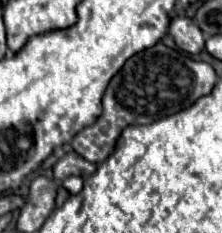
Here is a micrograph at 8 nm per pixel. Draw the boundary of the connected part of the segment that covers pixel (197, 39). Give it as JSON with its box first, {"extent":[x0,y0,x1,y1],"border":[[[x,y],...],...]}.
{"extent":[168,16,204,54],"border":[[[174,16],[170,20],[170,28],[168,28],[170,36],[174,38],[176,46],[182,48],[188,54],[198,54],[204,48],[204,34],[202,30],[194,24],[192,18],[186,16]]]}

